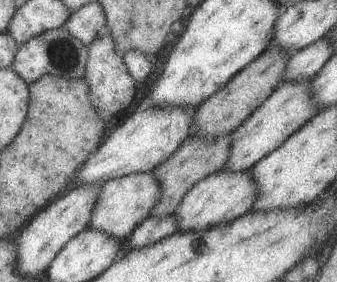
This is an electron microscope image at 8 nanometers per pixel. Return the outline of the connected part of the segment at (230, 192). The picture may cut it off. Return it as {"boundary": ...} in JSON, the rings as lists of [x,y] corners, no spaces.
{"boundary":[[[220,170],[201,179],[192,186],[180,202],[175,215],[179,221],[179,230],[200,231],[212,226],[232,221],[238,216],[252,211],[257,196],[257,183],[253,171]]]}

